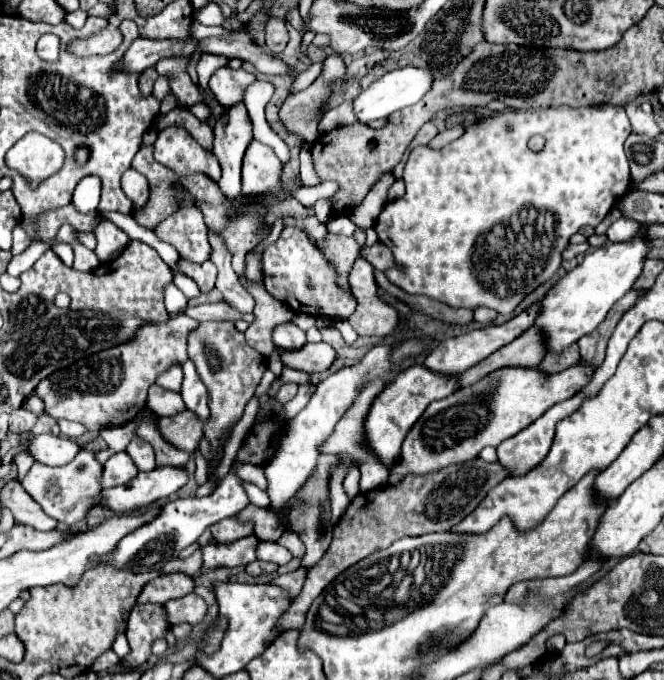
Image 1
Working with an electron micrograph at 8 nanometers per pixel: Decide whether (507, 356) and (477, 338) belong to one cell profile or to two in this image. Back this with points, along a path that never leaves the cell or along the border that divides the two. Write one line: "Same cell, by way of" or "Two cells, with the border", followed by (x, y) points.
Two cells, with the border (461, 376), (464, 371), (470, 370), (470, 367), (475, 367), (486, 357), (505, 347), (532, 327)

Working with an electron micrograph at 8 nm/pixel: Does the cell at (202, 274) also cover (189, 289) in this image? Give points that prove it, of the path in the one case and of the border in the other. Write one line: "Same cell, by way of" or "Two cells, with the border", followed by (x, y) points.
Two cells, with the border (176, 272), (180, 272), (181, 274), (190, 277), (190, 279), (193, 279), (196, 282), (196, 285), (200, 288), (201, 292)

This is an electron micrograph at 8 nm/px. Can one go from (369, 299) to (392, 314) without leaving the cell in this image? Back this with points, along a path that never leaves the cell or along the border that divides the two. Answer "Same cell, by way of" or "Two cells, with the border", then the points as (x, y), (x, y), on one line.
Same cell, by way of (379, 309)

